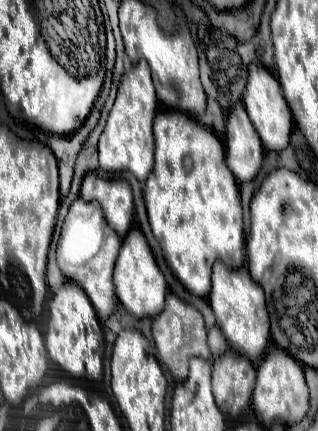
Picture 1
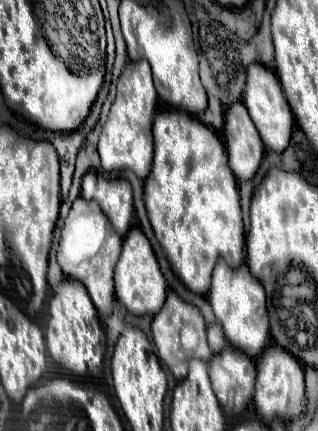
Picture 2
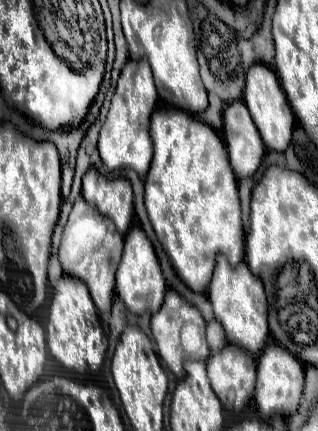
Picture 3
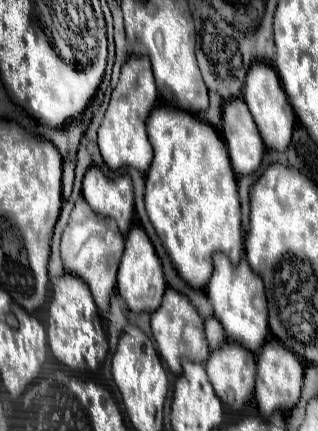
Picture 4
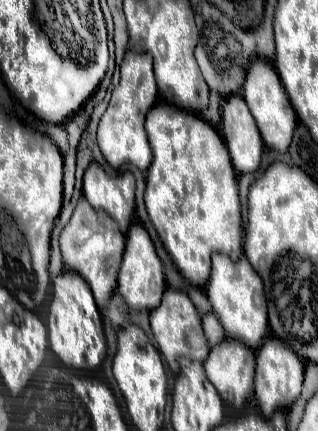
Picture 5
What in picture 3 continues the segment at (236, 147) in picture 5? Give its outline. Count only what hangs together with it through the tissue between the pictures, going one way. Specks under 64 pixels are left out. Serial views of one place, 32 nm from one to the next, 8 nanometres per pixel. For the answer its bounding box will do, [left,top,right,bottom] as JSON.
[224,100,264,178]

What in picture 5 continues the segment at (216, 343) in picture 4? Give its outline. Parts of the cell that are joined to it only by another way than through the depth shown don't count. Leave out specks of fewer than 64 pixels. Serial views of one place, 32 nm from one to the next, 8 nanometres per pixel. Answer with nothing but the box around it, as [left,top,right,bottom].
[202,314,224,346]

